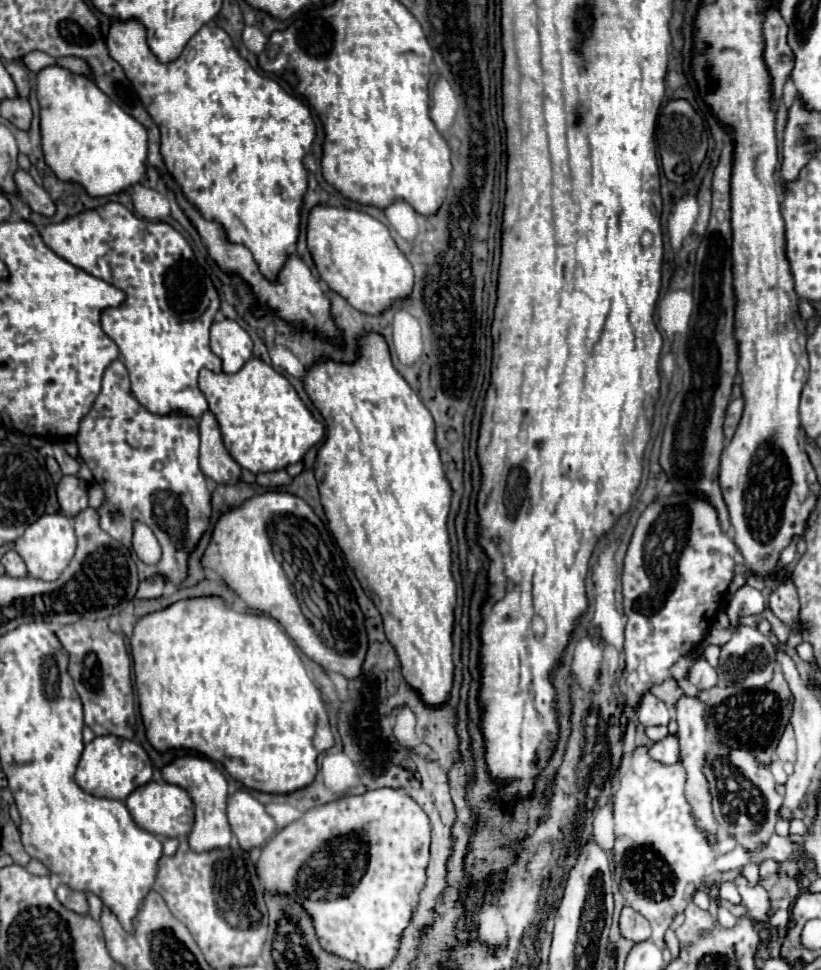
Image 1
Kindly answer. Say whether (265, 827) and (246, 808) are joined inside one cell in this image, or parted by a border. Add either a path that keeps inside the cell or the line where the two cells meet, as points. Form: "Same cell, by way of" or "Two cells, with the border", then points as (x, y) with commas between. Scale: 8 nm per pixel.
Same cell, by way of (257, 813)

